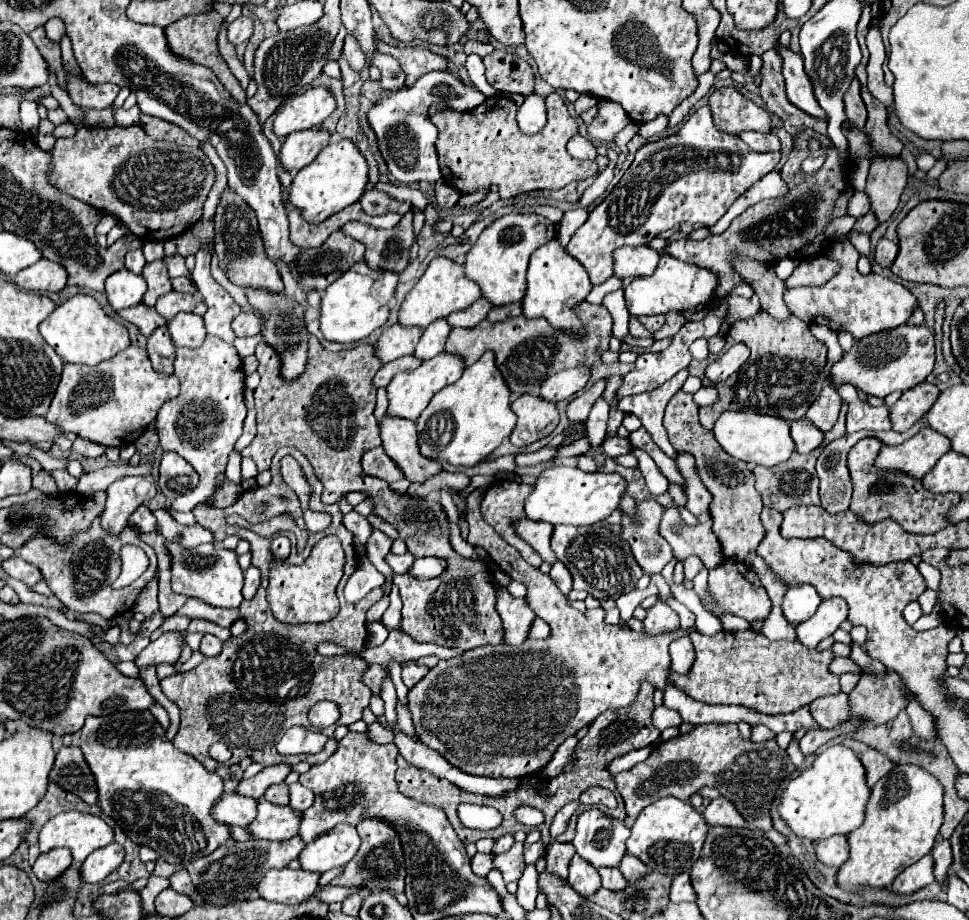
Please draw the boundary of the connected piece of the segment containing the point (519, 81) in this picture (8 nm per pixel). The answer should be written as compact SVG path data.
M494 50L484 56L486 80L500 92L510 94L532 94L534 92L534 70L510 50Z

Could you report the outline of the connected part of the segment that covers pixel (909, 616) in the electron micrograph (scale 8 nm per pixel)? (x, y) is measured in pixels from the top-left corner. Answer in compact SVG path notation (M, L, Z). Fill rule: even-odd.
M910 602L910 604L904 608L904 620L906 620L908 624L914 624L920 616L922 616L922 608L920 608L918 602Z

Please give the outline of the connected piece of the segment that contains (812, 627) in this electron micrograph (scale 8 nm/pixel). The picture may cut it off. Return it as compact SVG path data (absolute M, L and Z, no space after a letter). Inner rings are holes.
M842 598L822 600L816 614L796 628L798 642L802 642L808 648L814 648L820 640L832 636L838 630L838 626L846 620L846 616L848 608Z

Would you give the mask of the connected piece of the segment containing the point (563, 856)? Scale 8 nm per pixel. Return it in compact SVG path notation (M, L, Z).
M556 840L550 842L548 850L546 850L546 866L550 868L550 872L566 878L568 876L568 864L572 860L572 856L576 854L574 846L568 842L568 844L560 844Z

